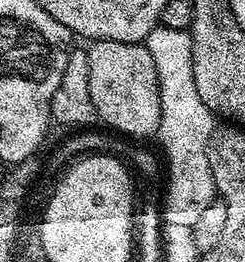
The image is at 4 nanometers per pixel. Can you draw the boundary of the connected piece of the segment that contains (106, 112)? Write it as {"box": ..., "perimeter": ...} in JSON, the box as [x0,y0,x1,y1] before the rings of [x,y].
{"box":[86,40,161,140],"perimeter":[[[100,40],[99,42],[90,42],[88,49],[86,50],[86,55],[88,56],[88,92],[92,92],[92,104],[94,105],[94,113],[99,119],[102,118],[107,122],[109,129],[111,131],[117,132],[122,136],[129,136],[134,140],[146,140],[149,136],[157,135],[158,125],[161,122],[161,85],[157,80],[157,72],[155,61],[148,52],[146,45],[140,42],[121,42],[120,40]]]}

